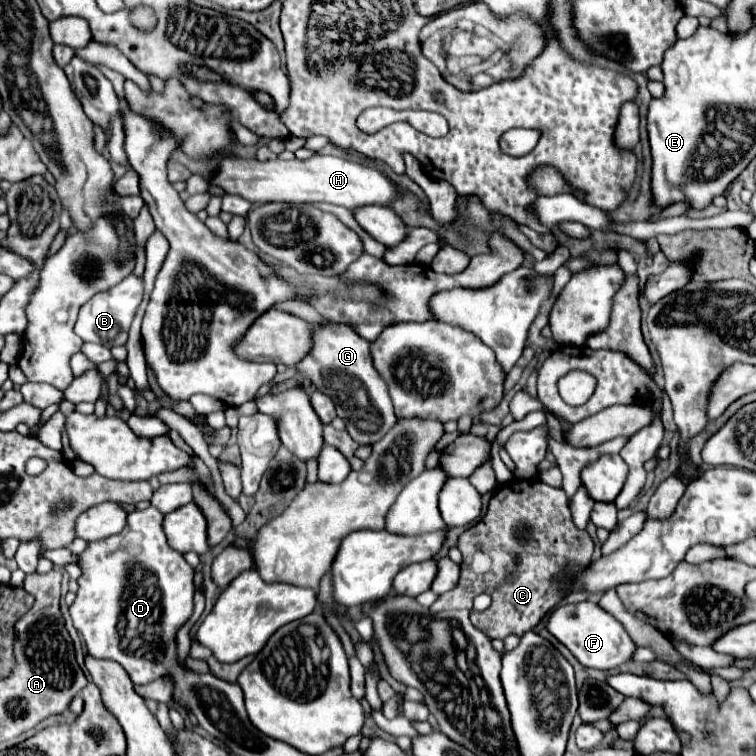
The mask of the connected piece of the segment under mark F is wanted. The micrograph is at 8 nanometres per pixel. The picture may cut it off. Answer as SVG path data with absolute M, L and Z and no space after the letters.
M590 600L556 606L548 616L546 628L556 640L560 640L574 654L574 658L582 666L588 666L588 668L598 668L598 670L616 668L628 662L636 648L636 644L632 642L624 626L612 614L608 614L606 610L602 610L598 604Z

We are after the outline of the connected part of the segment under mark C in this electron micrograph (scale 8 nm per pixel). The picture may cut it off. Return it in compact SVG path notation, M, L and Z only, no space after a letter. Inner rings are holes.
M510 480L508 484L504 484L502 488L498 488L488 504L488 510L484 514L484 518L474 524L472 528L464 530L458 538L456 544L464 556L462 562L462 572L460 572L460 580L458 584L444 592L442 596L438 596L438 600L430 606L430 612L442 612L442 610L456 610L456 608L468 608L470 610L470 622L482 630L486 636L490 638L506 638L510 634L518 634L522 636L524 632L532 630L546 612L550 612L564 596L558 590L556 584L552 584L552 576L558 574L566 564L574 566L574 568L582 568L592 560L592 550L594 550L594 542L588 536L586 530L578 530L576 524L572 522L572 512L570 512L570 498L566 496L564 490L552 488L548 484L544 484L542 480ZM474 542L488 542L488 544L498 544L498 550L494 550L494 566L490 574L484 576L476 576L470 572L468 564L470 564L470 556L476 550ZM478 594L490 594L492 596L492 604L490 608L486 608L484 612L474 610L474 598Z

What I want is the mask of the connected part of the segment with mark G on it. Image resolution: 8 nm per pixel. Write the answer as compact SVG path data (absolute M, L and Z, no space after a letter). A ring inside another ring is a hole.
M342 322L312 326L312 350L294 366L294 370L320 392L334 398L332 402L336 404L336 412L340 418L344 418L346 430L356 442L374 444L396 424L398 418L388 396L388 386L372 366L370 342L362 338L354 326ZM358 390L366 390L366 402L358 400Z

